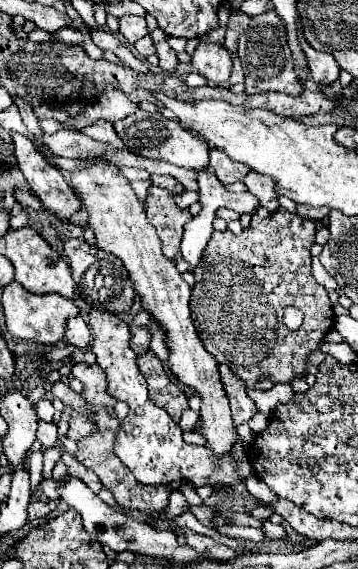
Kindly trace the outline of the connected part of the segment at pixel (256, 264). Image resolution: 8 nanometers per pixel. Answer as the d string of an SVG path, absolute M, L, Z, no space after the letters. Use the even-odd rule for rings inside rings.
M260 207L252 213L250 225L240 235L234 235L232 231L212 233L204 257L194 269L196 285L190 297L190 311L198 337L202 337L204 349L210 351L218 363L228 365L242 381L252 381L252 385L256 385L260 379L268 377L272 383L292 383L296 377L304 377L310 353L334 325L328 293L310 273L314 233L316 223L308 217L300 217L286 209L268 211L266 207ZM288 305L304 311L304 323L296 331L290 331L284 325L284 309Z

